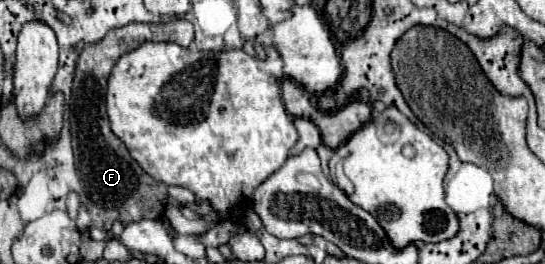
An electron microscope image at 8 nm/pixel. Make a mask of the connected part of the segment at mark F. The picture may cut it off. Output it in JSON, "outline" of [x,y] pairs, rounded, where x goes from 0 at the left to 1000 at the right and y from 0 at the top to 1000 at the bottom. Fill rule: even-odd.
{"outline":[[[321,72],[314,87],[240,87],[222,110],[207,110],[196,140],[174,170],[160,170],[141,231],[134,367],[130,367],[130,511],[138,610],[145,640],[145,678],[160,731],[160,792],[167,807],[167,837],[182,867],[204,867],[207,837],[244,845],[259,830],[292,830],[303,799],[306,701],[273,670],[255,617],[237,587],[229,549],[215,511],[207,511],[200,481],[200,443],[193,420],[193,352],[196,352],[196,292],[207,246],[229,201],[251,186],[266,155],[314,155],[332,178],[350,178],[354,163],[354,95],[343,72]],[[270,678],[270,716],[266,716]]]}

